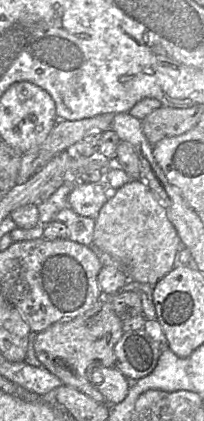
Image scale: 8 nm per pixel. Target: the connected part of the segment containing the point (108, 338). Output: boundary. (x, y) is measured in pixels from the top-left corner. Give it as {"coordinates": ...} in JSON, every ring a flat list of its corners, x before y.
{"coordinates":[[103,295,94,306,85,313,72,318,63,319,36,334,34,339,35,355,41,365,56,375,63,385,84,393,96,402,105,403,105,398,87,378,89,366,114,367,115,345,124,334,123,322,115,314,111,305,113,295]]}

